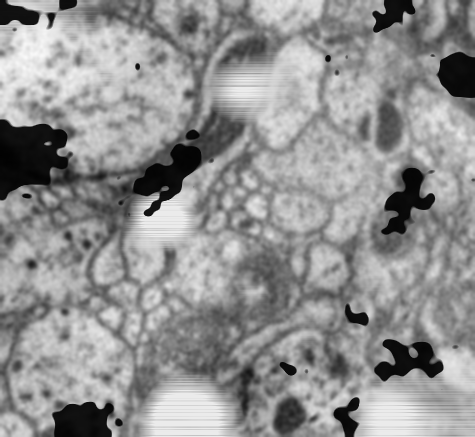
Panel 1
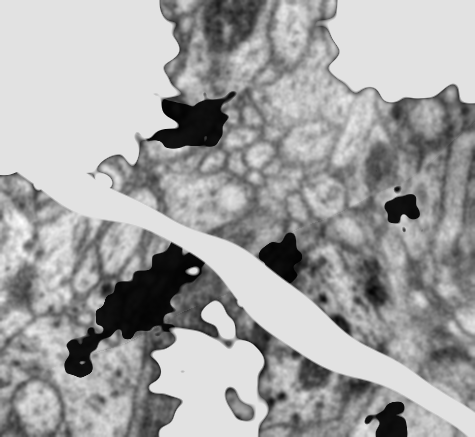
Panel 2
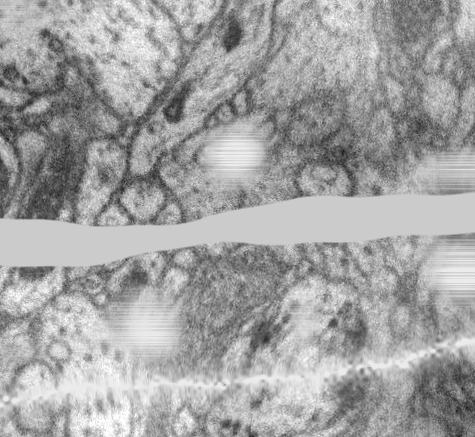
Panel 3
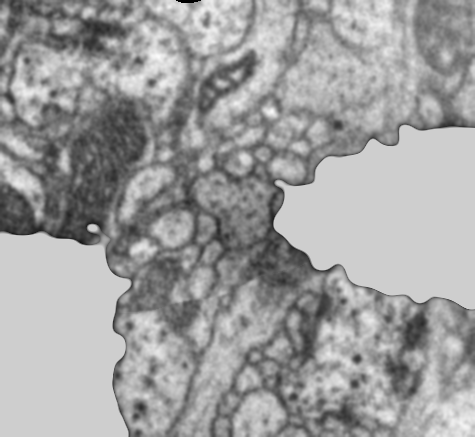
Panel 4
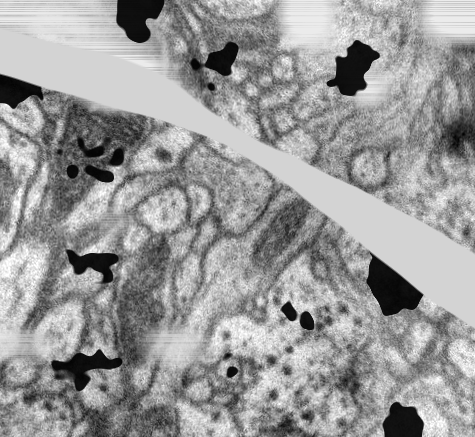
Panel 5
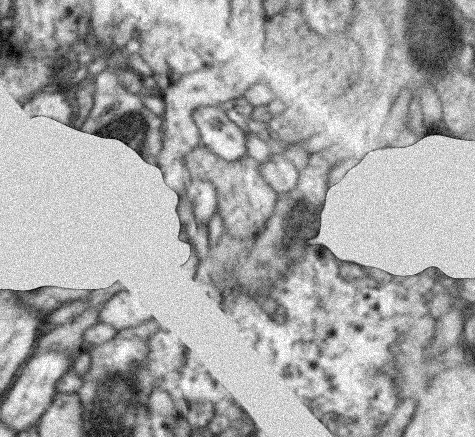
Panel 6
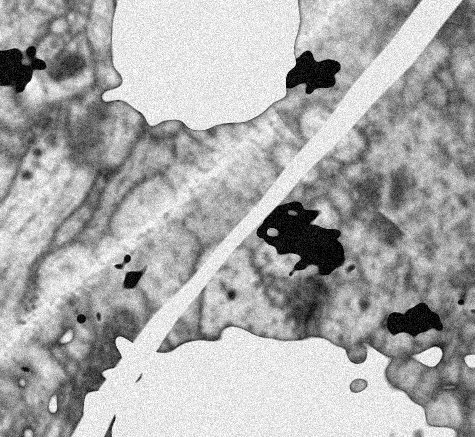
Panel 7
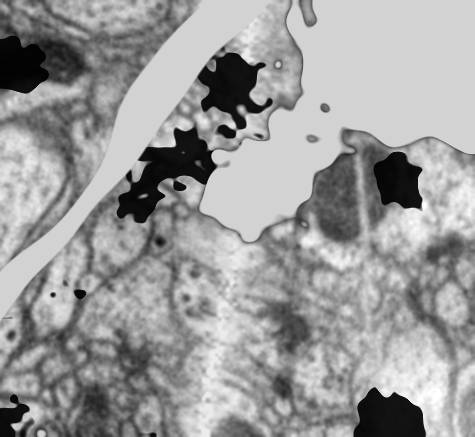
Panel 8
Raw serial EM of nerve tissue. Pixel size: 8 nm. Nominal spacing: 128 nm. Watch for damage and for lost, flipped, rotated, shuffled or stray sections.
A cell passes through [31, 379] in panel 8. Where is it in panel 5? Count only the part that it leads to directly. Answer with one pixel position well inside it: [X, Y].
[21, 372]

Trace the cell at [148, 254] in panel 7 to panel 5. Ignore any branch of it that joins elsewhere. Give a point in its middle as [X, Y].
[188, 278]

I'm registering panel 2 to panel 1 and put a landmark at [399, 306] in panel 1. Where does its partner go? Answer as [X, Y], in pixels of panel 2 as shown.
[423, 244]

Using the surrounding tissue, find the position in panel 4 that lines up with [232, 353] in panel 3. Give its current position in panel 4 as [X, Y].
[302, 318]

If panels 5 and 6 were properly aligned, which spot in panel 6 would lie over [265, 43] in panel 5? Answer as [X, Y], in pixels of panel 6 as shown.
[238, 85]

